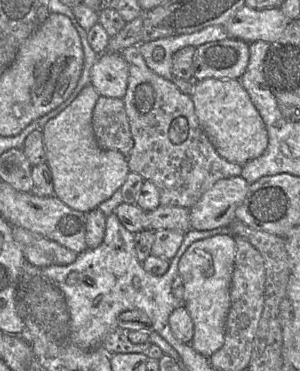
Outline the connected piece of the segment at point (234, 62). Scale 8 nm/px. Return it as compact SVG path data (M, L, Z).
M227 37L202 44L193 59L193 82L207 78L238 79L249 60L249 43Z

